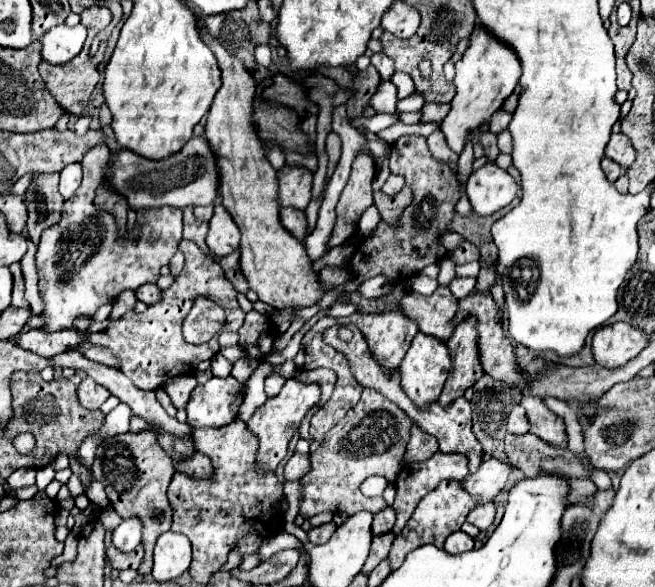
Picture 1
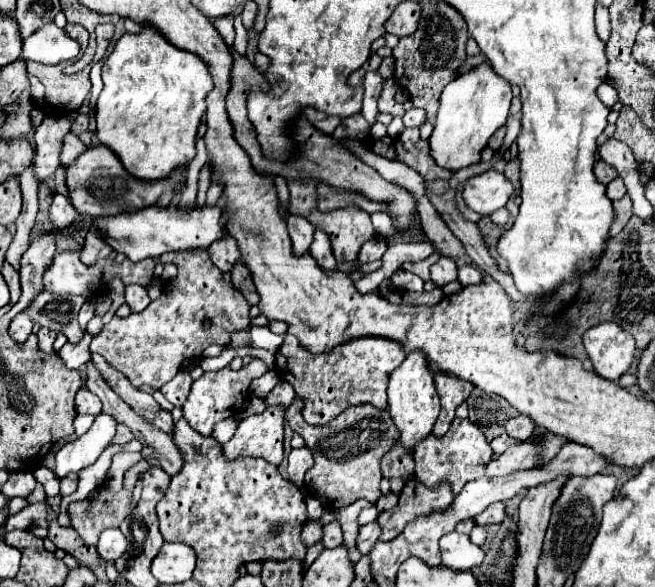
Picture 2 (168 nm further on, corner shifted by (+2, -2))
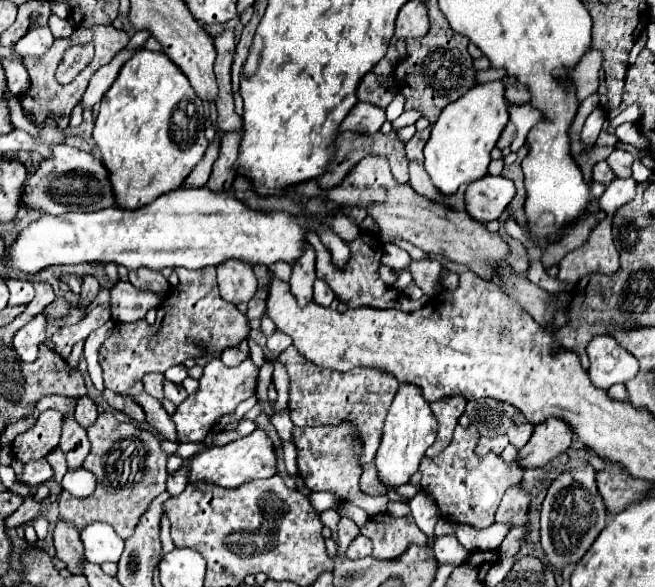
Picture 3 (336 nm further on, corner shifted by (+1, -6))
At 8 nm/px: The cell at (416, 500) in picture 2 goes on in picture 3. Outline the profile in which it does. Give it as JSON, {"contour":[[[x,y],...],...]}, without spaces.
{"contour":[[[390,514],[376,516],[378,522],[372,522],[372,518],[366,522],[364,530],[360,530],[364,536],[368,536],[374,542],[374,556],[382,560],[398,558],[410,544],[426,544],[428,536],[416,526],[412,516],[404,518],[392,518]]]}

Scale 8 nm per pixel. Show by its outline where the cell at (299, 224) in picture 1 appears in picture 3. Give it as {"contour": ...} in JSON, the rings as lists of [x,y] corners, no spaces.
{"contour":[[[306,244],[300,260],[294,262],[292,276],[290,276],[290,290],[300,302],[300,306],[312,300],[314,280],[316,280],[316,252],[310,244]]]}

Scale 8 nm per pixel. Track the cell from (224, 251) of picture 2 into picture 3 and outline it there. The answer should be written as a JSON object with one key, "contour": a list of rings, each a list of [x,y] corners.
{"contour":[[[228,260],[218,268],[218,286],[224,300],[232,304],[248,302],[256,292],[256,278],[248,262]]]}

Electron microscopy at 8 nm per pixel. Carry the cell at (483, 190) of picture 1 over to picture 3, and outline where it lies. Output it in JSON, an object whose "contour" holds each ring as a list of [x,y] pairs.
{"contour":[[[490,176],[468,184],[466,188],[466,210],[478,222],[498,220],[504,208],[512,202],[516,194],[514,182],[504,176]]]}

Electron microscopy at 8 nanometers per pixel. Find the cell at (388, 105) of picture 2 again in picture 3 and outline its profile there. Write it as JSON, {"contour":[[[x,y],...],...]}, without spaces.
{"contour":[[[368,72],[362,78],[362,82],[358,84],[358,100],[376,104],[378,108],[386,110],[386,106],[394,100],[394,92],[392,90],[382,90],[378,86],[378,82],[376,82],[376,74],[374,72]]]}

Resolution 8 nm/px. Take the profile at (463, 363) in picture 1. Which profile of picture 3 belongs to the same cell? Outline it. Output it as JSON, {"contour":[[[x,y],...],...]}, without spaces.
{"contour":[[[446,396],[438,402],[432,402],[432,412],[436,414],[440,428],[438,428],[436,442],[426,450],[426,456],[434,458],[450,444],[458,418],[464,414],[464,406],[466,406],[466,398],[462,398],[462,396]]]}

